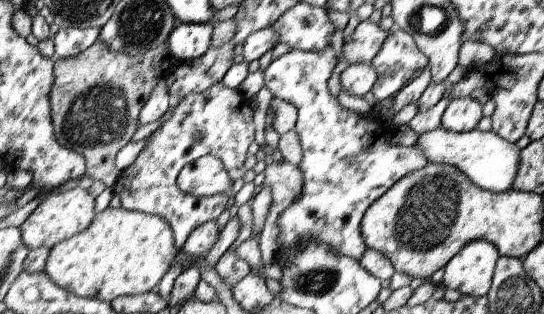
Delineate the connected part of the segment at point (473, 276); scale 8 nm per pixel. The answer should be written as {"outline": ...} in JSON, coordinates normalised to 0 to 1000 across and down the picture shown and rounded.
{"outline":[[[866,768],[816,847],[809,911],[853,943],[893,943],[919,815],[904,771]]]}

